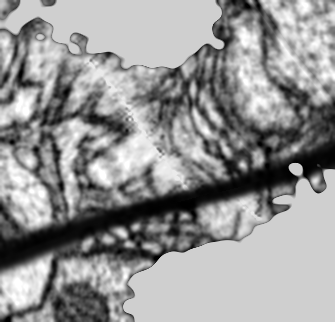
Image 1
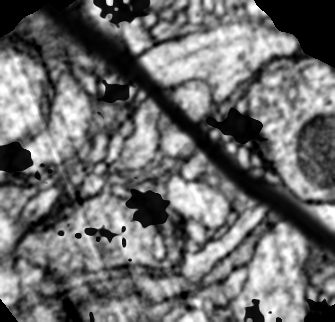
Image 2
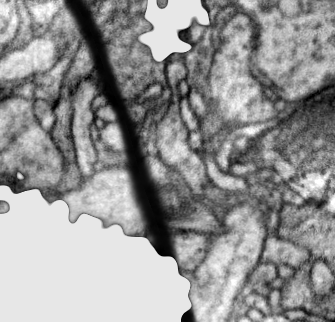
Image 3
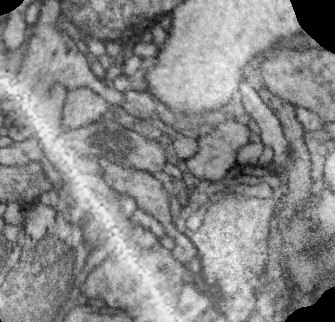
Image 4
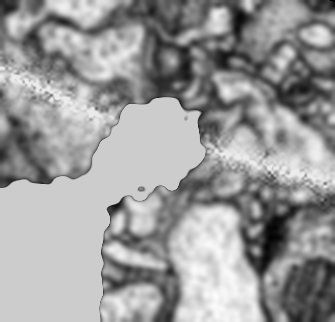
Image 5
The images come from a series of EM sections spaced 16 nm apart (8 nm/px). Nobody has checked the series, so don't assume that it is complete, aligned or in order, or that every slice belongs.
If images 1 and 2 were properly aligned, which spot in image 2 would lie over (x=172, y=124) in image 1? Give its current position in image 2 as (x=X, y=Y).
(x=141, y=167)

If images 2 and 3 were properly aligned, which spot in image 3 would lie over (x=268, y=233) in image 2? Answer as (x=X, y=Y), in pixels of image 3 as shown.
(x=60, y=163)

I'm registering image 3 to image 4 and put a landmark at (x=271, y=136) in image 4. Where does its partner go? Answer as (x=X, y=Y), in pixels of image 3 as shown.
(x=84, y=117)

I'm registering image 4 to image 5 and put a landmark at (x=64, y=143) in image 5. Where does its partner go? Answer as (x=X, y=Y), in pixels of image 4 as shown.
(x=232, y=245)

